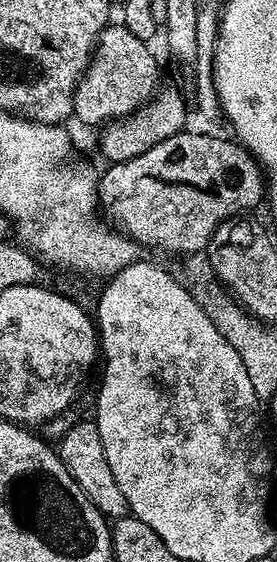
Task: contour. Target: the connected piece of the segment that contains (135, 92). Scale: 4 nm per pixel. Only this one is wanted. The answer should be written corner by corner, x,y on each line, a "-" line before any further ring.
123,24
105,26
92,61
76,85
72,101
75,117
80,117
88,126
96,126
99,122
125,119
144,106
157,93
156,85
160,82
160,66
152,55
152,48
149,43
138,40
138,36

